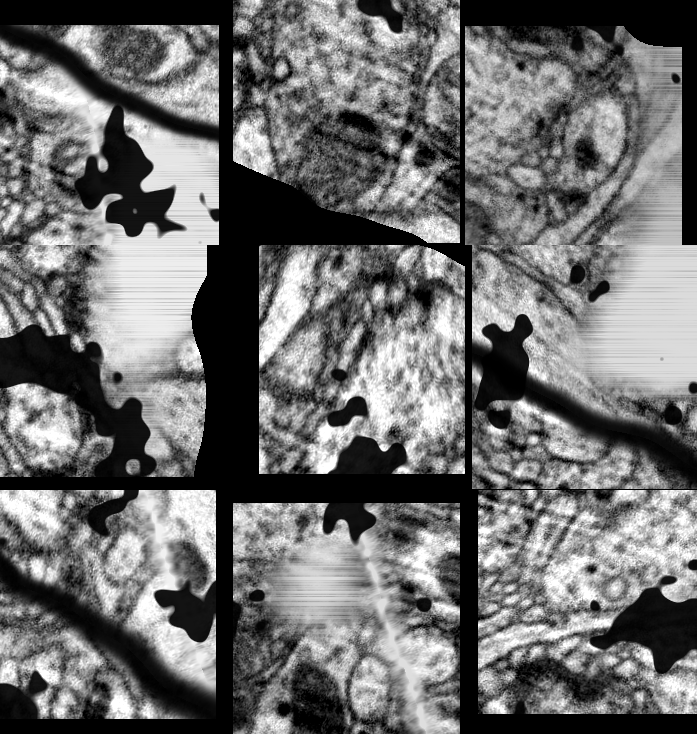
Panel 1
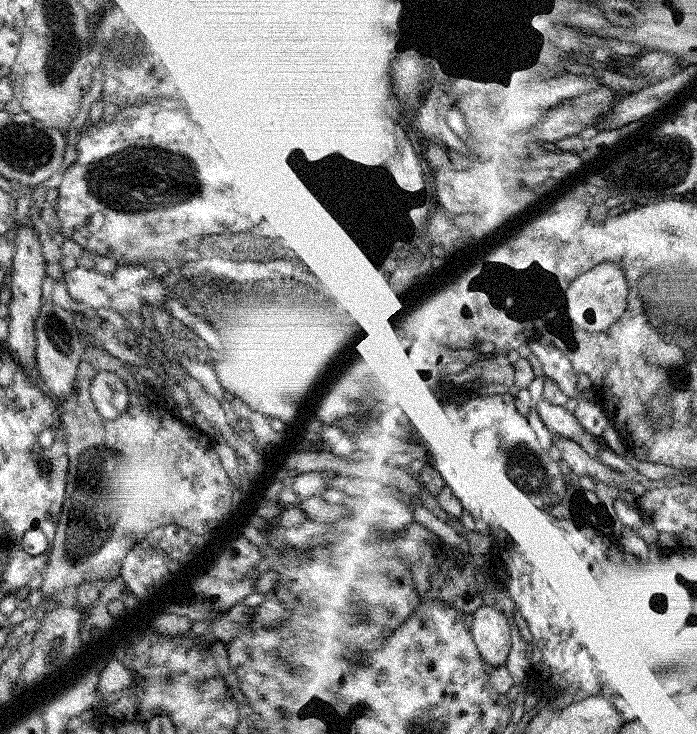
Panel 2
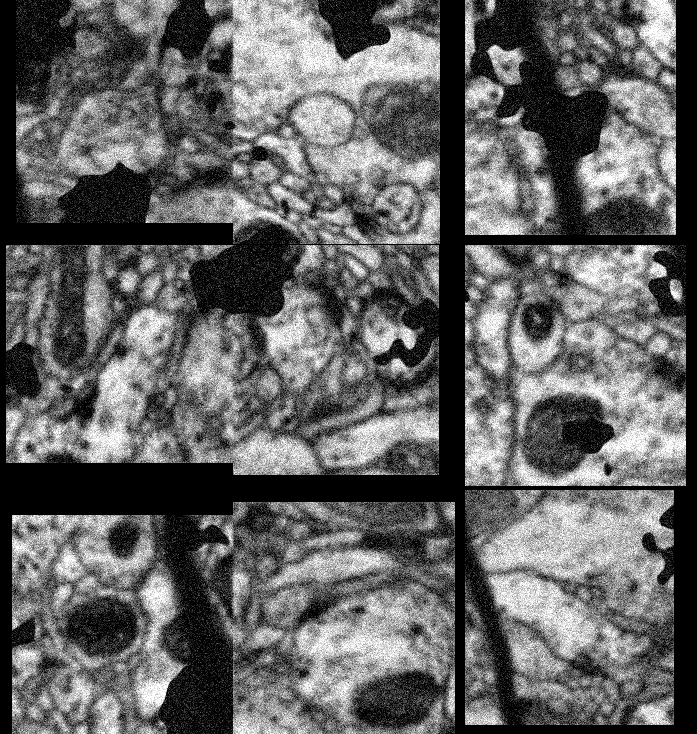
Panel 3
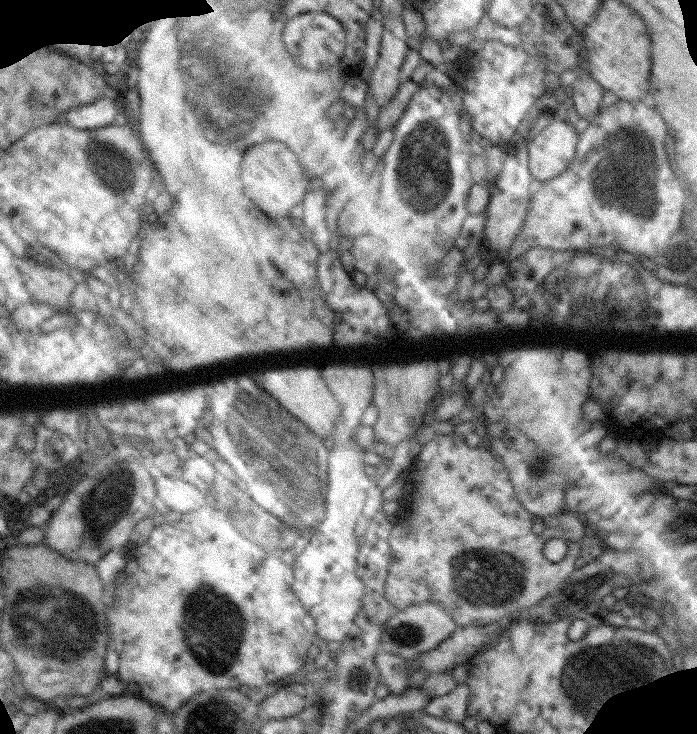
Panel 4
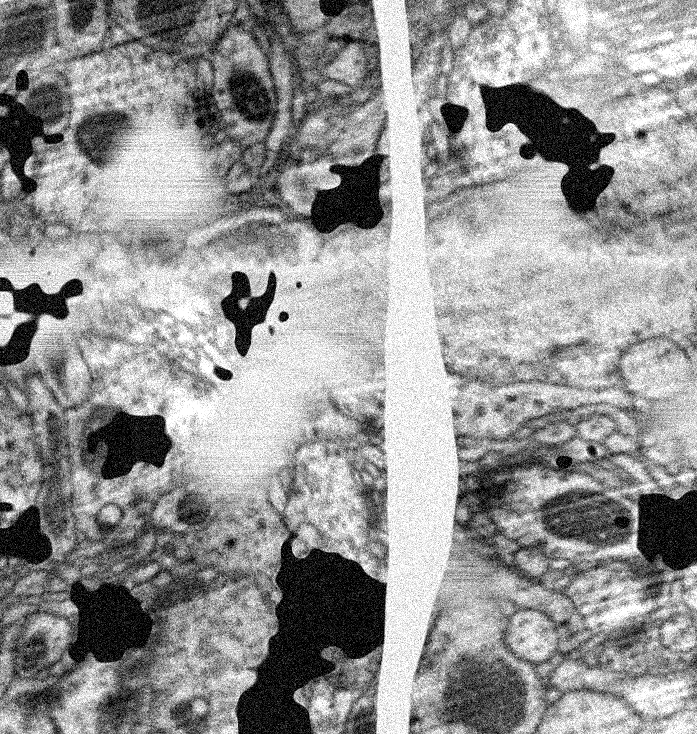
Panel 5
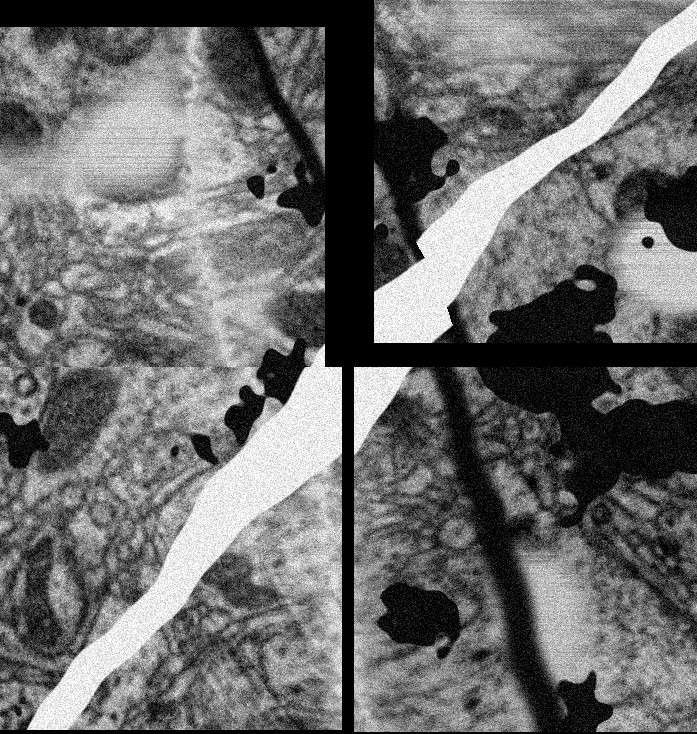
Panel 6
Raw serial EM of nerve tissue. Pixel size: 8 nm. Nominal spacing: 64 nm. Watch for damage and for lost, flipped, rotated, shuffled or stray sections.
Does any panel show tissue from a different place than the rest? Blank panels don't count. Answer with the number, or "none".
none

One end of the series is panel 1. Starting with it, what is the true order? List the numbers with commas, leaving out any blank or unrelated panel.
1, 5, 4, 3, 2, 6

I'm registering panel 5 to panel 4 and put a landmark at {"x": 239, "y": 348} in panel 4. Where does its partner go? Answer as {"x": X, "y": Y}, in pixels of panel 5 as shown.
{"x": 473, "y": 278}

